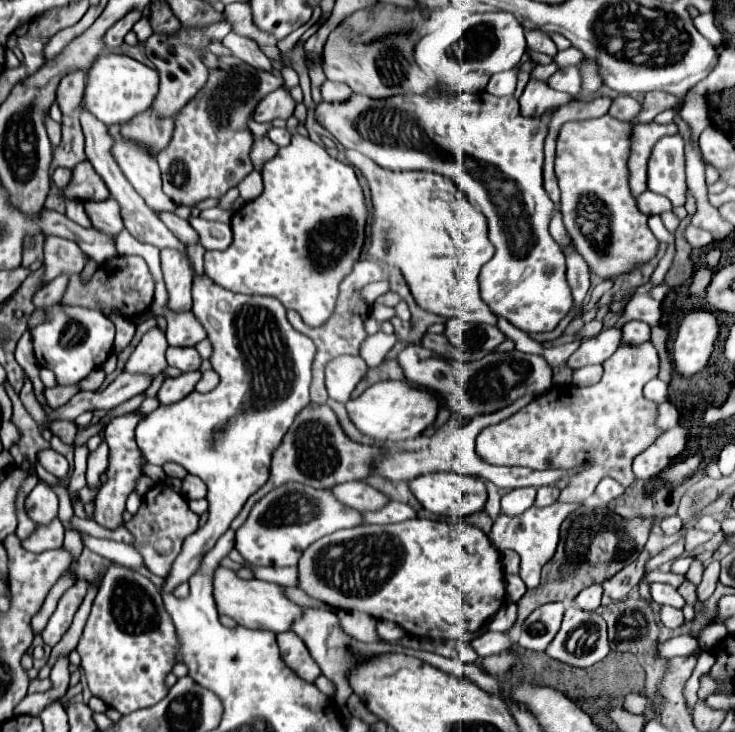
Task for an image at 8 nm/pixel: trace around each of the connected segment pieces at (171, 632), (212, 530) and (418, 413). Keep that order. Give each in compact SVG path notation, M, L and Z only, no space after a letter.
M111 563L101 581L99 593L93 601L91 615L85 623L81 641L77 645L77 651L81 655L81 667L85 671L91 693L103 699L109 707L115 707L121 715L129 715L137 709L159 703L169 693L169 687L165 685L165 677L171 673L173 665L177 663L179 647L181 645L179 645L173 621L165 611L159 589L137 571L131 571L119 563Z
M207 275L193 279L193 315L207 331L207 339L213 345L211 365L221 377L219 385L209 393L189 393L187 399L181 399L173 405L159 405L151 415L141 419L135 427L135 441L141 449L141 455L147 463L163 467L173 461L185 467L191 475L197 475L205 481L209 493L209 519L197 533L189 535L183 543L183 551L175 559L171 573L165 581L163 591L173 591L179 583L187 581L199 567L203 555L215 545L215 541L229 529L229 523L241 511L245 501L261 489L269 479L269 467L273 451L281 445L285 431L293 425L293 419L301 409L309 405L311 389L311 367L317 353L315 343L295 331L285 317L285 307L273 297L259 295L239 295L225 291L215 285Z
M381 381L377 385L371 385L361 397L347 403L349 419L363 435L391 443L419 437L435 423L437 409L437 401L429 393L413 389L403 381Z

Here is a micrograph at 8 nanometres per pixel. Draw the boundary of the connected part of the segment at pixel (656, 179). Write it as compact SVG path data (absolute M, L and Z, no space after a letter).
M681 135L663 137L651 153L647 189L663 194L672 201L674 207L686 202L685 155Z

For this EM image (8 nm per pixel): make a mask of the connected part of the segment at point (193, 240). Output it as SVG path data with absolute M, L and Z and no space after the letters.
M163 211L159 217L161 217L161 221L173 231L173 235L175 235L183 245L189 247L189 245L199 245L199 243L201 243L197 231L195 231L185 219L179 219L177 215L173 215L173 213L169 213L169 211Z

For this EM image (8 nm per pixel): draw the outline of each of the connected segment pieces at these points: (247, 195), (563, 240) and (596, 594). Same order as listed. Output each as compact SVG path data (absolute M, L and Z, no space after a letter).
M251 171L241 183L239 183L239 191L241 197L245 201L253 201L253 197L259 197L263 191L263 183L261 183L261 175L257 171Z
M555 209L553 211L553 217L551 217L551 223L549 223L549 233L551 237L559 243L559 247L565 251L567 247L573 247L573 239L569 239L569 233L565 231L565 225L561 221L561 211Z
M591 585L575 597L575 605L581 607L583 611L595 611L601 603L601 593L603 593L601 585Z

